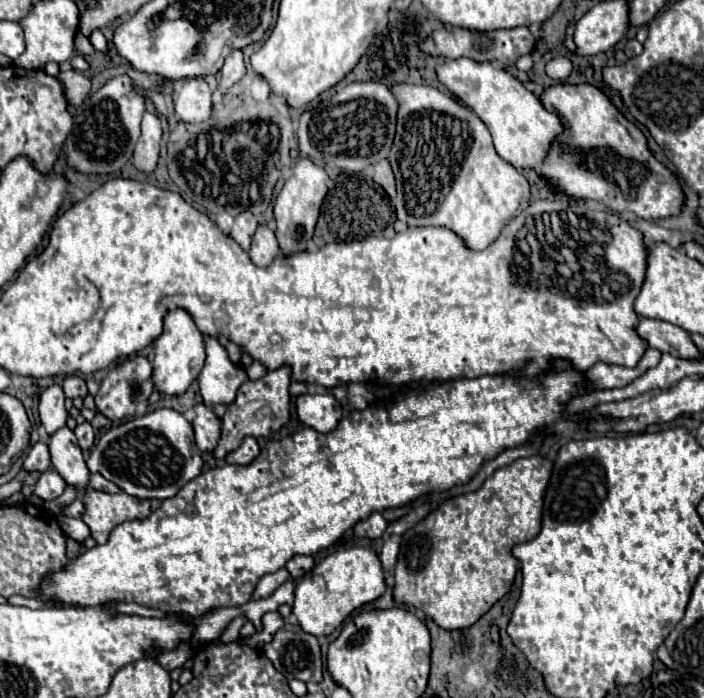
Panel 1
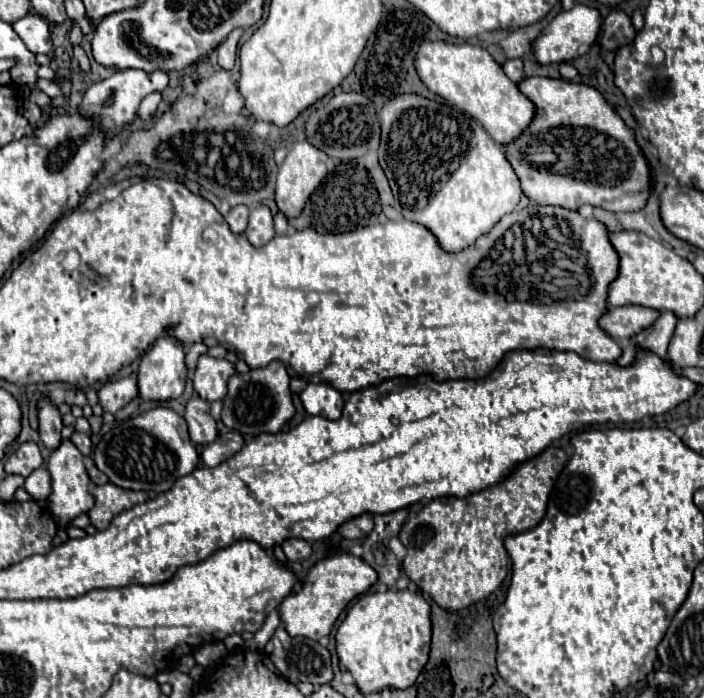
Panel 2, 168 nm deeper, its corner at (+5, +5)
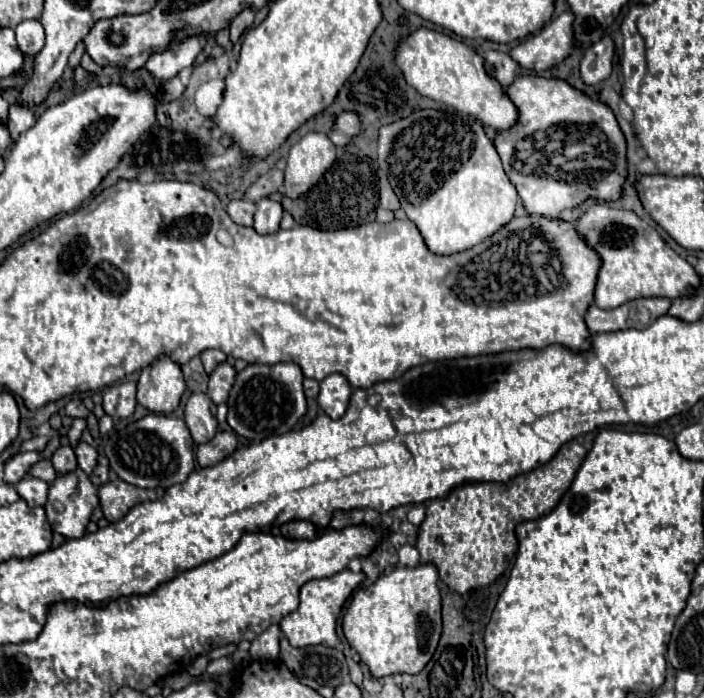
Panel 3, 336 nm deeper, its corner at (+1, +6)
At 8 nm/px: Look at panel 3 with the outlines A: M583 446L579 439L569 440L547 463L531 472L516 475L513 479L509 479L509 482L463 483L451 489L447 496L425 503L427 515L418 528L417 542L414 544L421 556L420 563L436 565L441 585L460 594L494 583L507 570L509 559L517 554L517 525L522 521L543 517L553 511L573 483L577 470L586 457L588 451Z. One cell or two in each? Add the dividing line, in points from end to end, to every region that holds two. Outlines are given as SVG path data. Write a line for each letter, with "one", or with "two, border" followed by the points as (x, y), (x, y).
A: one

